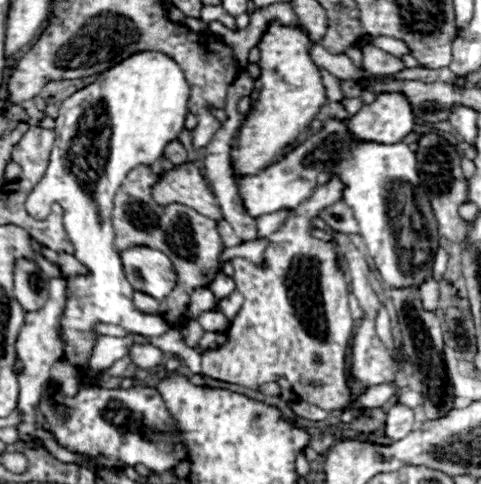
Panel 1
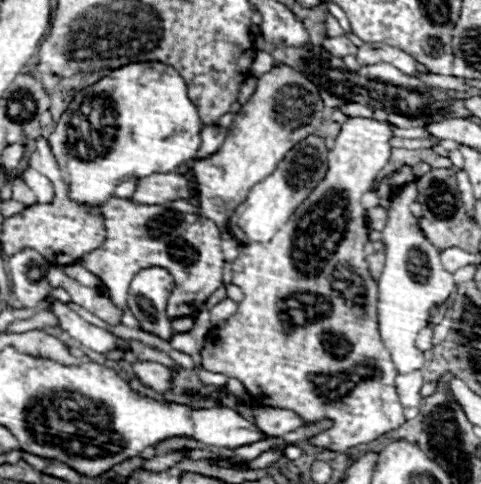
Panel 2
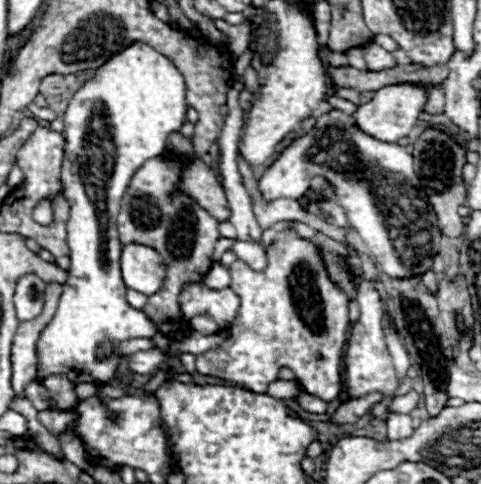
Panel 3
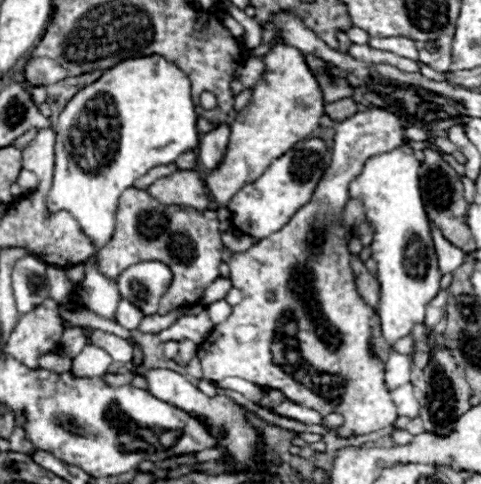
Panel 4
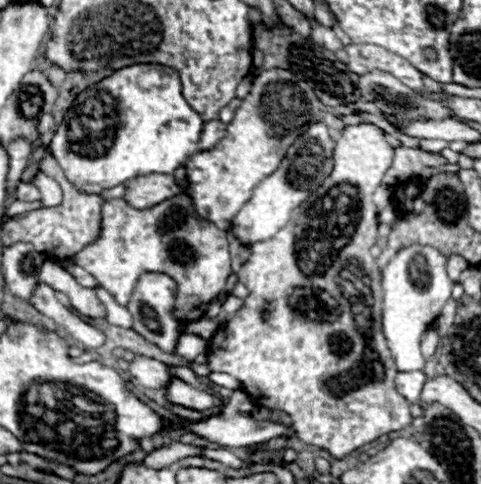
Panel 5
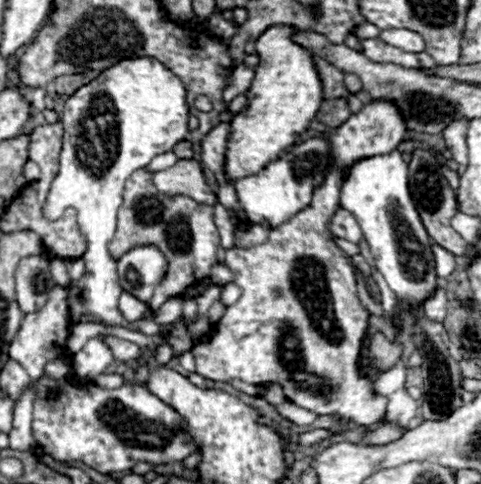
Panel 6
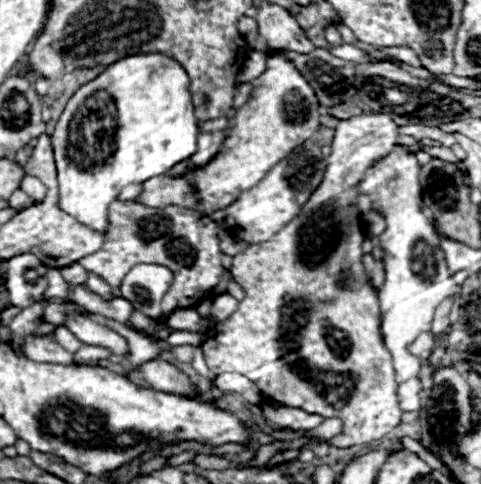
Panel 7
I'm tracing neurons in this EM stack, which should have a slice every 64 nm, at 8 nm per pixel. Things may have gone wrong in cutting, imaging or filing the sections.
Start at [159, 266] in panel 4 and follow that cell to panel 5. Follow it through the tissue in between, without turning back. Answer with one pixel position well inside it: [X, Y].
[152, 306]

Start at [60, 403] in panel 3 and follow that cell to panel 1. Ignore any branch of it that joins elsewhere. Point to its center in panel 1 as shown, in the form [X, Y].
[62, 371]

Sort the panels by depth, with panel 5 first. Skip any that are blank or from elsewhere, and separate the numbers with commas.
5, 2, 7, 4, 6, 1, 3

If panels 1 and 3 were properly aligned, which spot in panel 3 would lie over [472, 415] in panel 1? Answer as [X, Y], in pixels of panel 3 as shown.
[472, 414]

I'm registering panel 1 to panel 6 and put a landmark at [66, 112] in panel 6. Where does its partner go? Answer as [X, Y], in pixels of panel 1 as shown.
[58, 117]

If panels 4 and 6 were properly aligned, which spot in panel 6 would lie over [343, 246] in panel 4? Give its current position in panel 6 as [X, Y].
[346, 250]

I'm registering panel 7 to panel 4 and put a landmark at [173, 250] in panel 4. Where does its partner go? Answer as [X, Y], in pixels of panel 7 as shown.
[171, 250]

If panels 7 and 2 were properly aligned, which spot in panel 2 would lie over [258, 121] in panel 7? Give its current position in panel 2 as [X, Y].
[262, 118]

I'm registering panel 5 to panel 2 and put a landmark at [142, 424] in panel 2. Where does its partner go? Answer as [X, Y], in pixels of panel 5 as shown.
[140, 425]

